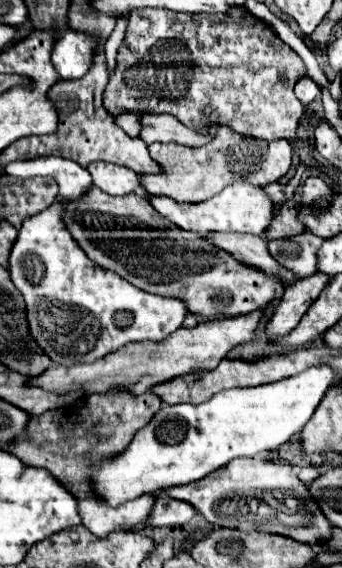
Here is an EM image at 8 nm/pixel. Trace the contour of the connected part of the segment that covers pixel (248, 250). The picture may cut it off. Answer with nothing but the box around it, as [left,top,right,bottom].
[207,233,297,283]

